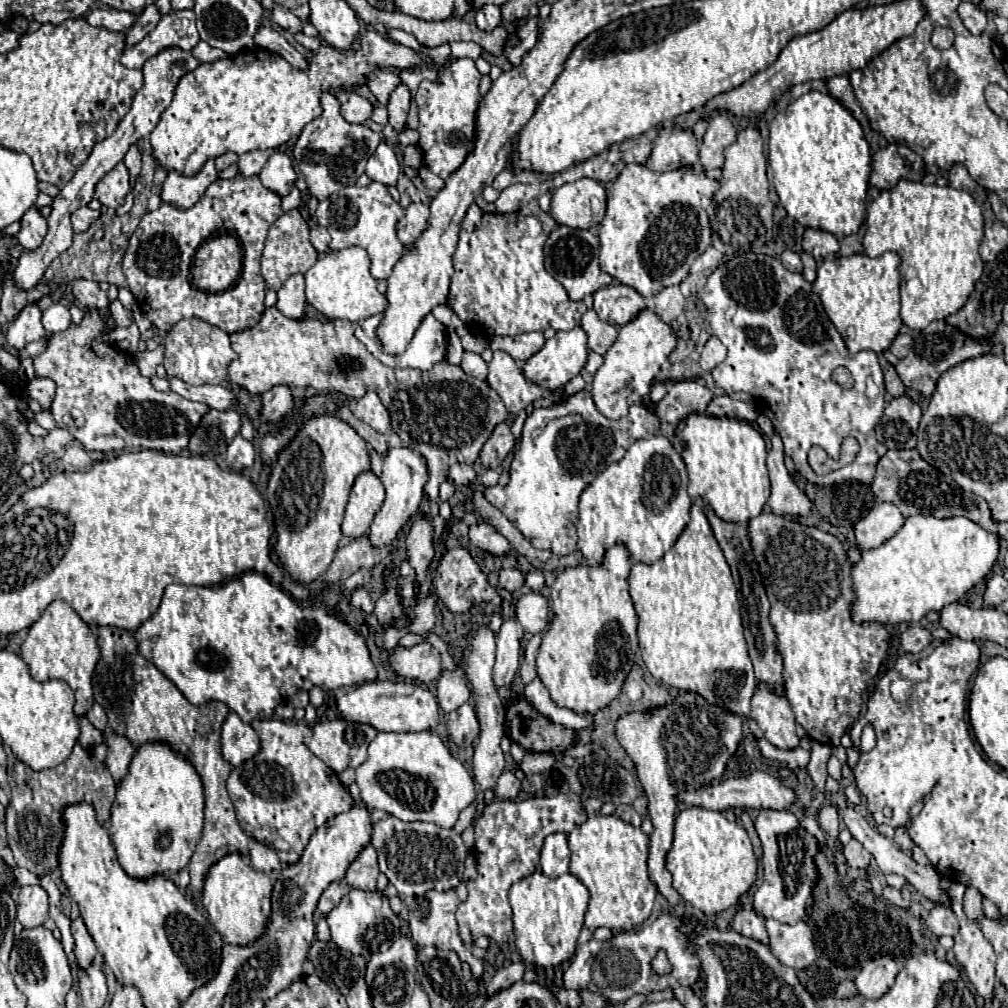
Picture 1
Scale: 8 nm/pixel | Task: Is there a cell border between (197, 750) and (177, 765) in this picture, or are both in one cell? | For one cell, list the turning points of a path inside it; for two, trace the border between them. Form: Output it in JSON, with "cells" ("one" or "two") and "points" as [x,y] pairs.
{"cells":"two","points":[[145,743],[148,741],[165,741],[174,747],[176,751],[182,753],[198,771],[204,786],[204,795]]}

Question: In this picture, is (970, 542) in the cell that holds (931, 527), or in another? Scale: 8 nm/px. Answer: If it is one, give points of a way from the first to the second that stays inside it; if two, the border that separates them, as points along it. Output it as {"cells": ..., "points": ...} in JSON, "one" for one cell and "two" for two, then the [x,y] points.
{"cells":"one","points":[[968,548]]}

